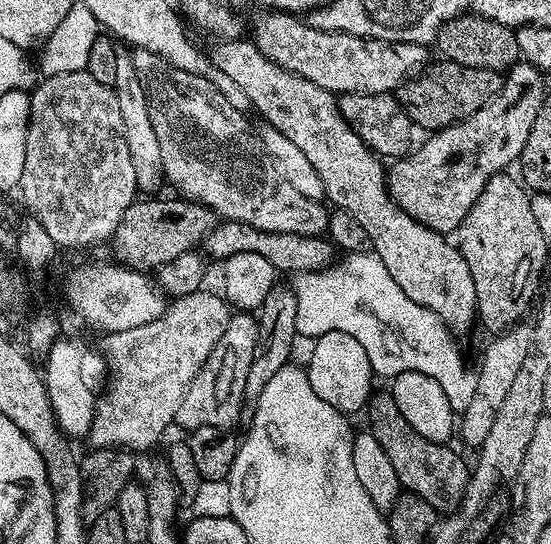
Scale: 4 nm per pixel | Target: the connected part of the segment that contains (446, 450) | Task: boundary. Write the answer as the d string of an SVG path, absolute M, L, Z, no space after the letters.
M389 391L382 393L375 392L368 402L368 414L370 413L369 432L374 434L374 438L380 443L380 447L384 447L384 455L388 455L388 459L392 459L392 465L397 469L397 475L402 480L405 490L408 490L413 496L424 499L428 503L432 503L432 507L439 511L454 511L461 501L467 500L470 492L470 479L472 474L471 466L466 465L466 461L457 453L456 450L450 449L449 444L441 445L435 441L424 439L424 435L420 435L420 431L416 431L412 427L412 423L408 423L408 419L404 419L404 415L400 415L400 407L396 407L396 399L392 399Z

